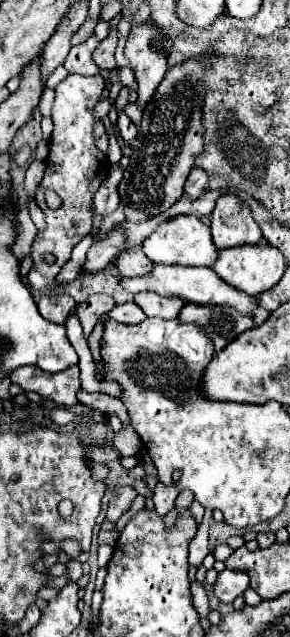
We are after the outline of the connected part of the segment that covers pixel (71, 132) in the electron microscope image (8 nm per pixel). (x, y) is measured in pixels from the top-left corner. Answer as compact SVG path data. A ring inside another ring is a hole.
M70 74L66 80L62 80L56 86L56 100L52 106L52 120L54 120L54 132L50 138L50 156L46 160L44 178L36 192L36 204L42 208L46 218L46 228L36 234L32 242L30 258L34 260L34 266L28 274L28 282L32 288L54 288L54 278L62 270L62 266L70 260L72 248L92 232L92 196L98 190L100 182L106 178L110 170L110 162L104 152L100 152L94 144L94 104L104 92L104 78L98 76L80 76ZM42 190L54 190L62 198L62 206L58 210L50 210L44 200ZM44 252L52 252L56 256L54 264L46 264L42 260Z

